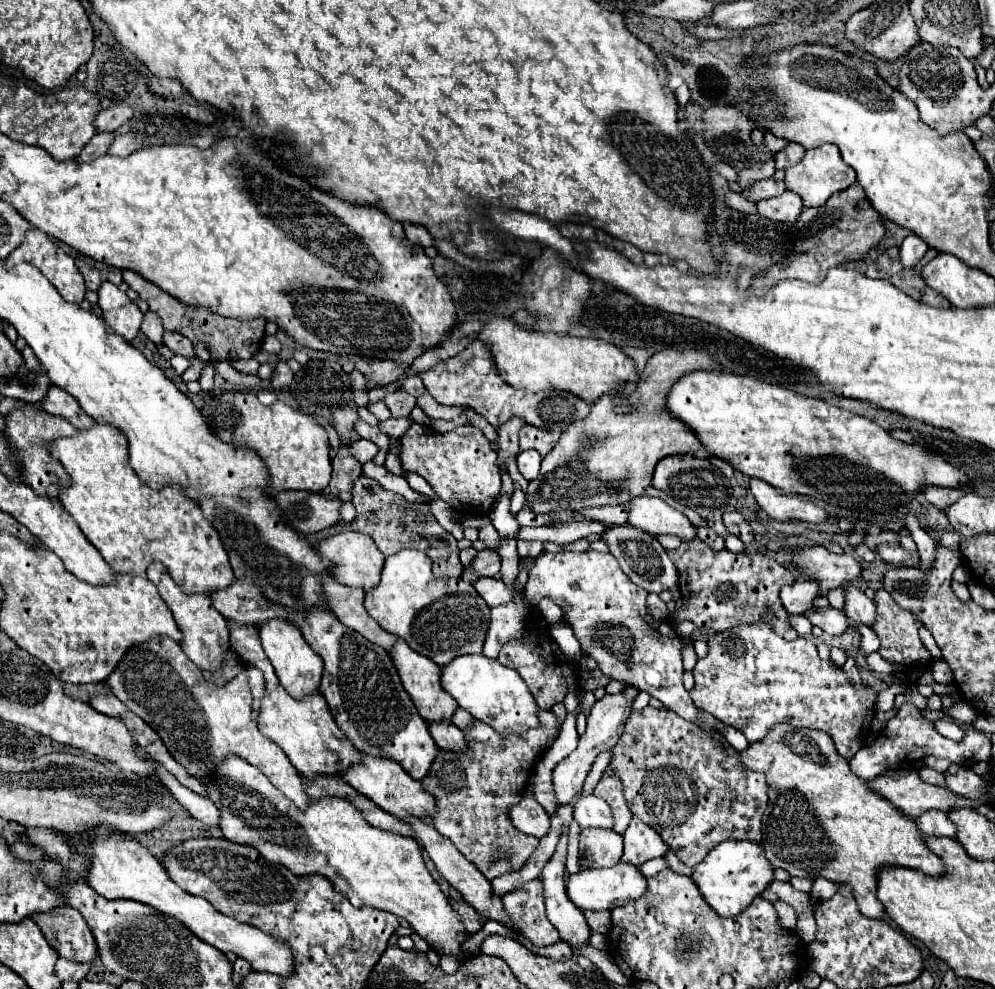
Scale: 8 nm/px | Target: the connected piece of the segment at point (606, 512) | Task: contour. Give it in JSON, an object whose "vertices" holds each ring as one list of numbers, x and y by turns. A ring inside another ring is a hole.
{"vertices":[[615,505,615,507,593,507,587,511,579,511,585,519,591,521,601,521,605,525,623,525,627,523,627,511,629,505]]}

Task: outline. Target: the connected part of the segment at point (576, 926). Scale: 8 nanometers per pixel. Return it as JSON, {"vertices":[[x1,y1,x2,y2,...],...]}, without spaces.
{"vertices":[[567,827,563,829,561,841,557,843,555,855,547,861,541,871,541,883,545,889,545,909,549,921,561,933,561,939,571,947,587,943,591,929,583,917,583,911,577,909,565,893,565,855,567,855]]}

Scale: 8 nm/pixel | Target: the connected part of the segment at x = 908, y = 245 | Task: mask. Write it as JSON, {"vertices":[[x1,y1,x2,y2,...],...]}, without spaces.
{"vertices":[[909,235,905,237,905,241,899,247,899,257,901,257,901,265,903,267,915,267,919,263,919,259,927,253,927,243,917,237,917,235]]}

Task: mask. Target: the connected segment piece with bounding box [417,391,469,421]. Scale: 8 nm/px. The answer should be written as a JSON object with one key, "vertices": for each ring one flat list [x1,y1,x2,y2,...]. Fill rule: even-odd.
{"vertices":[[425,391,425,393,417,399,417,405,423,409,423,413,425,413,427,417,431,417,431,419,447,419,447,421,455,419,457,415,461,415,461,411,469,409,469,407,463,407,463,405,445,407,445,405,437,403,437,401,429,395,429,391]]}

